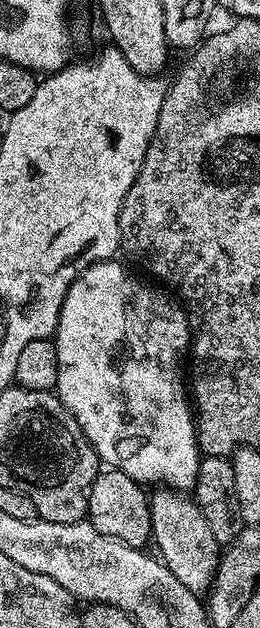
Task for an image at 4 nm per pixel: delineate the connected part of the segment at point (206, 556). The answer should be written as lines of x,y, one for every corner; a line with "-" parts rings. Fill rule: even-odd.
161,487
150,496
149,510
153,528
151,541
154,546
157,544
156,552
160,560
165,562
171,575
175,575
175,579
187,587
187,591
198,595
208,594
223,549
215,535
211,535
211,527
207,527
207,519
203,519
203,511
196,500
176,489

